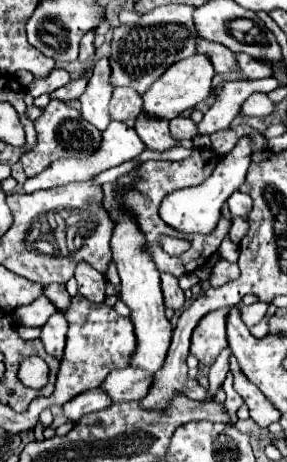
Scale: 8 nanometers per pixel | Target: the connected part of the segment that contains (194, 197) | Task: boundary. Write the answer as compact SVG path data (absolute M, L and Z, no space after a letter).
M241 136L239 142L235 144L235 148L219 160L213 174L201 186L175 190L169 196L165 196L165 200L163 200L161 208L159 208L161 218L169 226L173 226L177 230L183 230L183 232L201 232L201 234L213 232L213 228L215 228L215 224L219 220L219 214L221 214L221 206L245 182L245 176L247 176L247 170L249 170L249 164L251 164L253 144L255 142L253 142L251 136Z

